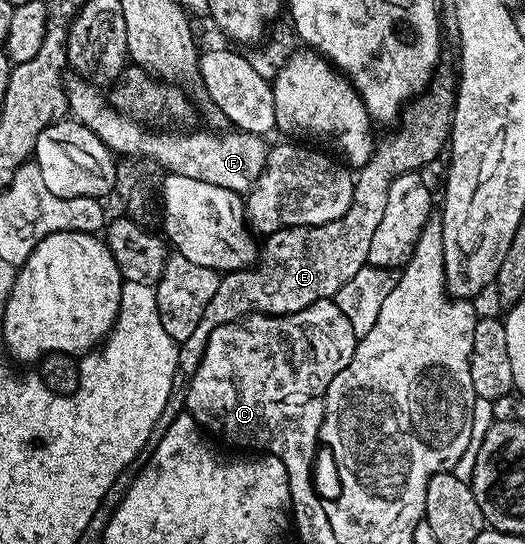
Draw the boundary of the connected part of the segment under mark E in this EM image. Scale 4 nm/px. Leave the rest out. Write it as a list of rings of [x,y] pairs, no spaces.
[[[441,69],[428,83],[427,91],[423,97],[399,119],[400,131],[390,135],[389,138],[382,139],[381,142],[379,139],[375,143],[371,158],[368,159],[366,165],[359,167],[358,173],[355,175],[353,203],[350,204],[350,208],[344,216],[332,223],[289,229],[286,234],[288,243],[285,246],[276,246],[277,239],[275,237],[265,237],[262,242],[262,257],[255,263],[254,268],[229,270],[221,277],[218,292],[214,292],[210,304],[206,304],[206,312],[202,312],[202,320],[198,320],[198,328],[194,328],[190,340],[179,343],[178,378],[181,383],[187,384],[194,376],[204,355],[210,332],[214,332],[214,328],[224,326],[227,322],[239,322],[240,319],[247,318],[251,313],[273,316],[293,314],[294,312],[302,312],[302,308],[310,308],[310,304],[318,304],[318,300],[335,299],[339,289],[348,280],[353,279],[359,269],[368,265],[370,240],[374,240],[374,232],[378,232],[378,224],[382,224],[382,216],[386,216],[386,200],[392,181],[403,174],[423,171],[423,166],[430,165],[443,150],[445,153],[446,147],[449,145],[452,132],[452,112],[456,106],[458,78],[453,71],[451,74],[450,71],[443,70]]]

